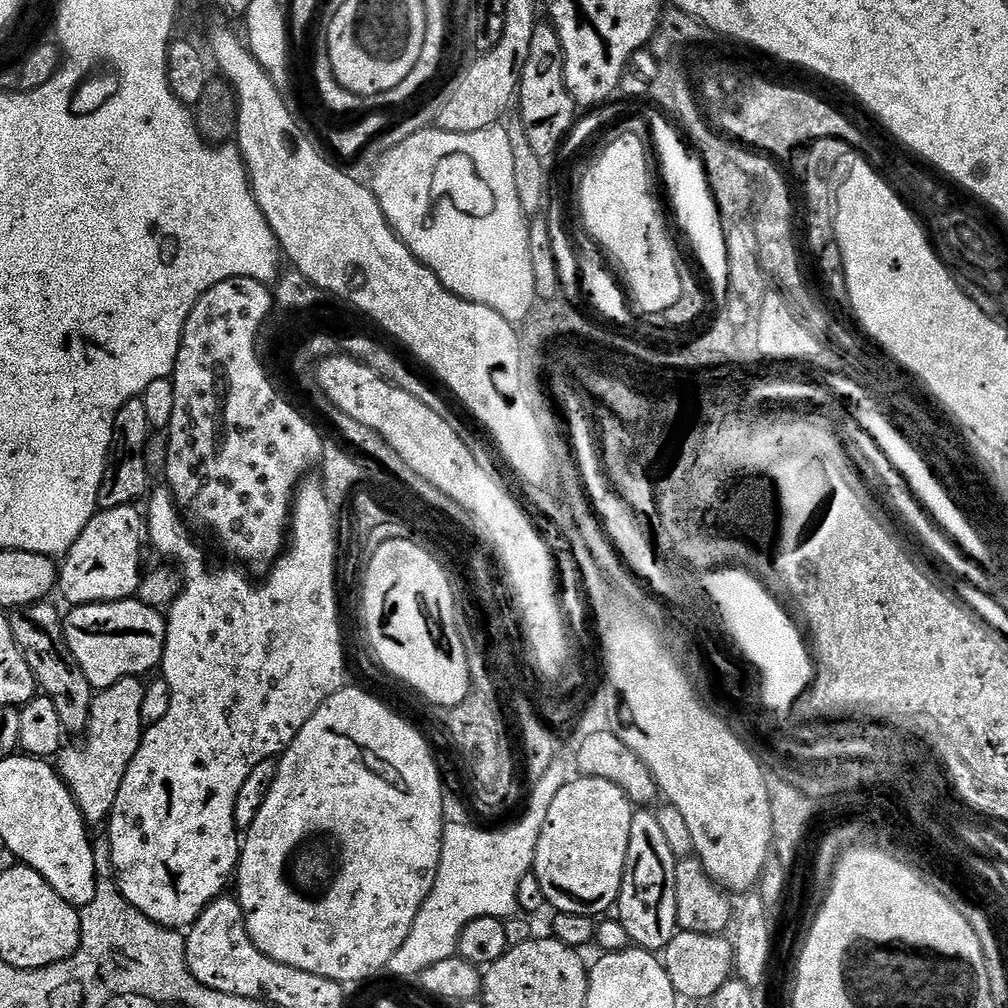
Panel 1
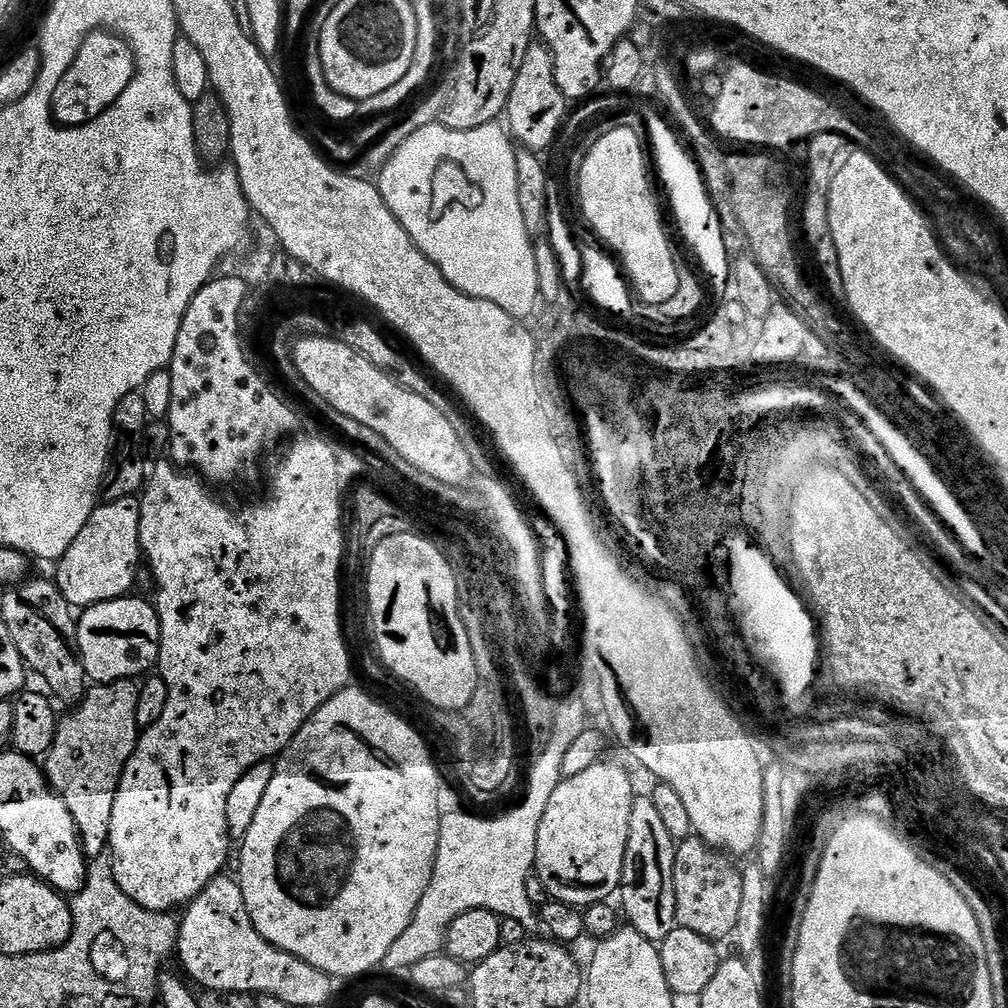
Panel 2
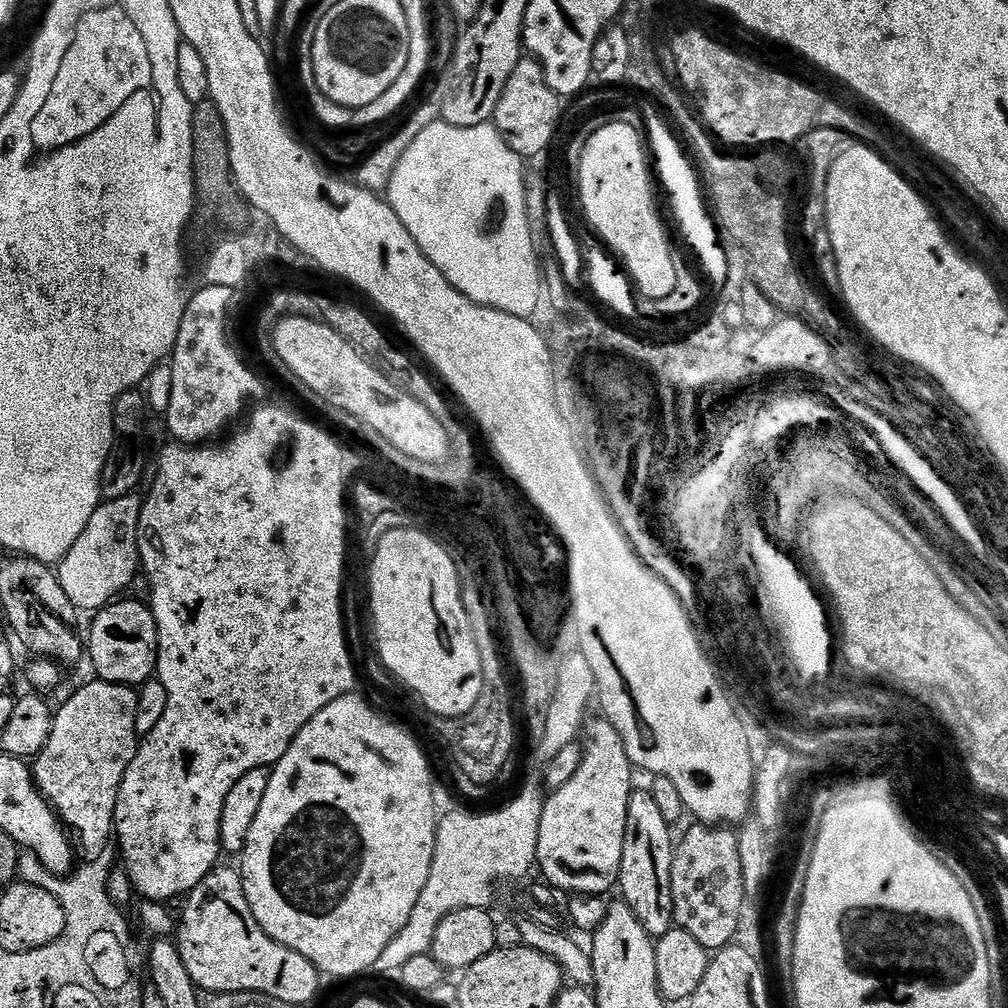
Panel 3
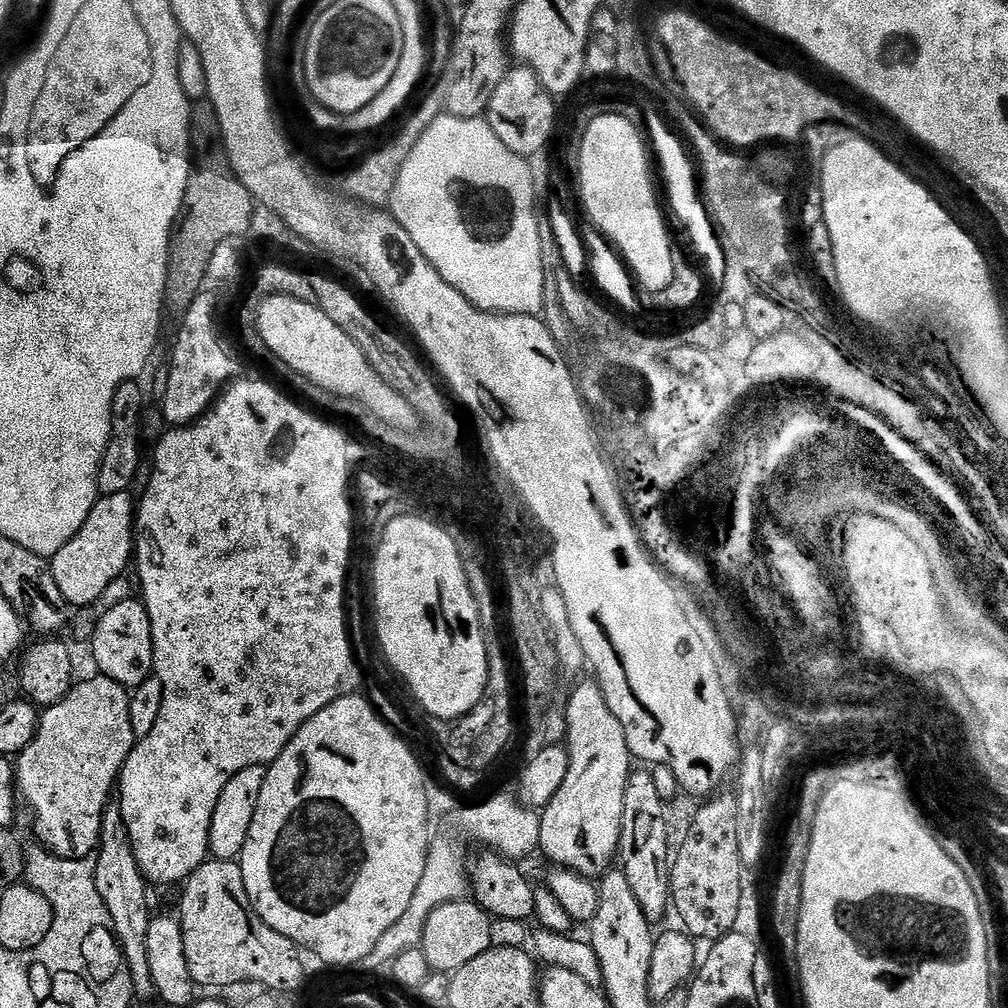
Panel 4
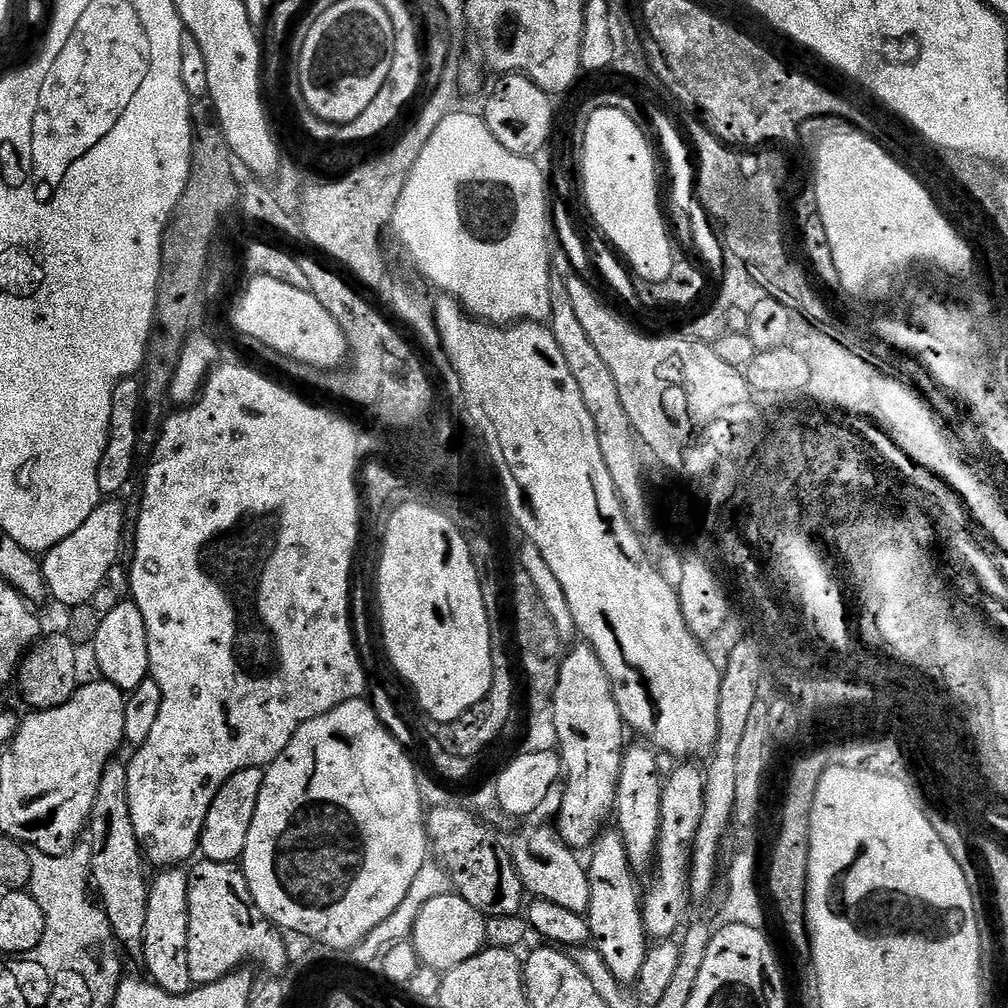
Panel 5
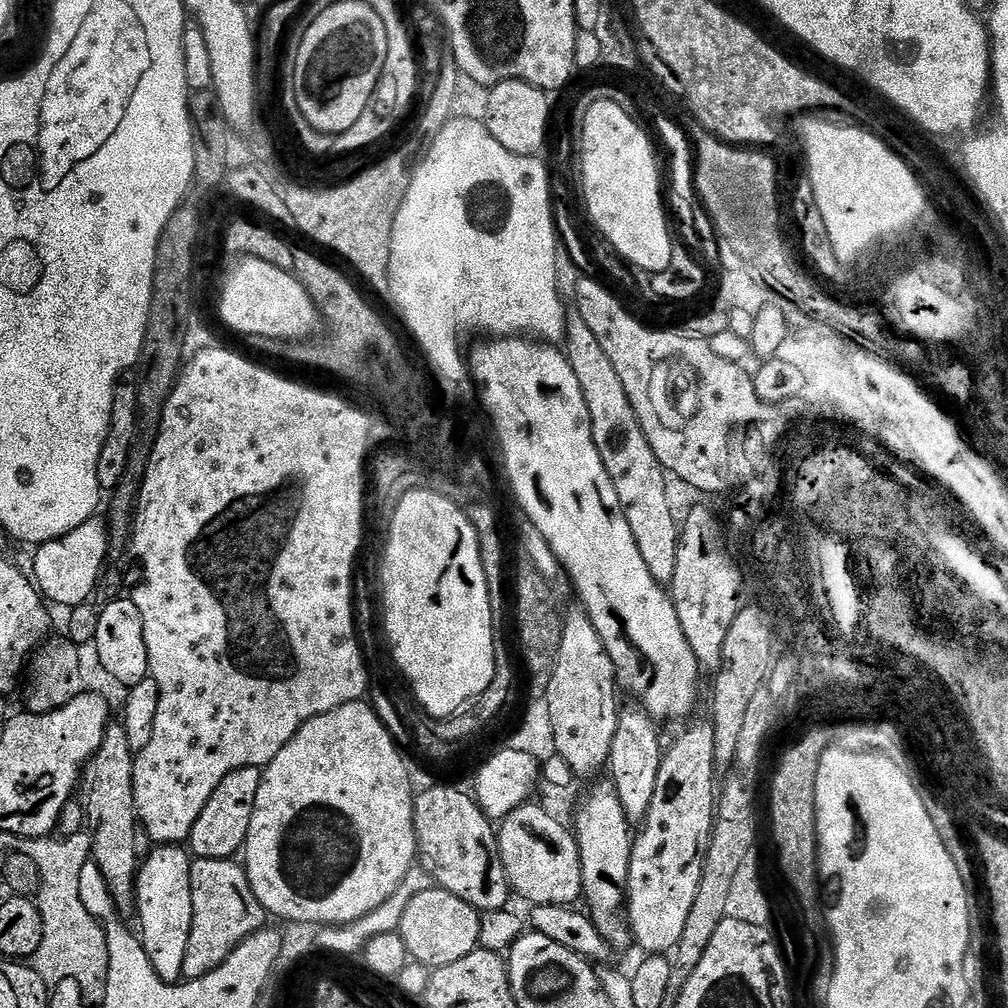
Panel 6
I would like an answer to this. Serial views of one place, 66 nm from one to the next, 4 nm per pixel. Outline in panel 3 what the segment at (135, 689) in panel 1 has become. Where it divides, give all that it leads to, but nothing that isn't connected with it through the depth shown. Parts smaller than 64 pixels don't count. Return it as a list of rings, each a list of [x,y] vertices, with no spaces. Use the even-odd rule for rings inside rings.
[[[92,678],[89,684],[82,685],[60,709],[55,709],[49,741],[35,756],[31,765],[36,789],[52,805],[52,811],[59,816],[60,823],[75,837],[74,852],[83,863],[89,864],[105,859],[107,852],[104,851],[108,848],[108,840],[110,844],[113,839],[118,790],[138,747],[134,726],[135,713],[136,692],[129,685],[111,684],[99,678]]]

